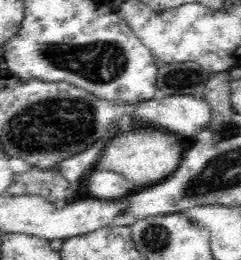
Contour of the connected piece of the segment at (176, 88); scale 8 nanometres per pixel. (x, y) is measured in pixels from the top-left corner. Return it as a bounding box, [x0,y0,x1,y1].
[158,63,210,99]

